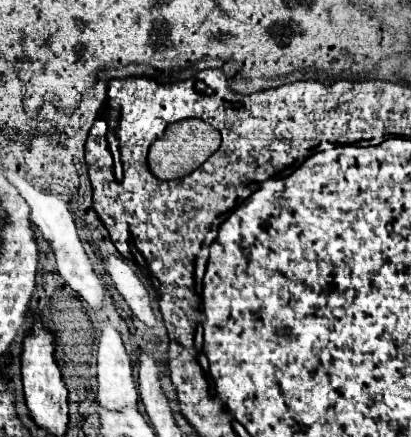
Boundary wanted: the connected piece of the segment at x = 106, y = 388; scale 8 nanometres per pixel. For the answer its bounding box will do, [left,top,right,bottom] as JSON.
[98,324,138,410]

